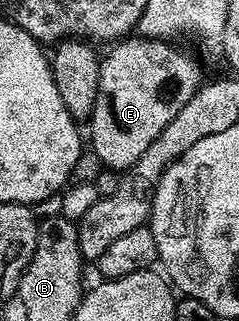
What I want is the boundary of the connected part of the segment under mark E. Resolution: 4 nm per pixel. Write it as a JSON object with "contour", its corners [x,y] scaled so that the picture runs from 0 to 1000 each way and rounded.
{"contour":[[[536,112],[490,128],[448,171],[431,171],[418,199],[418,246],[410,249],[410,312],[393,324],[393,349],[377,371],[385,389],[385,449],[377,467],[414,486],[431,514],[456,530],[515,536],[644,449],[661,411],[762,349],[778,312],[812,299],[812,287],[845,262],[837,206],[770,156],[749,156],[736,137],[665,118],[598,112]]]}

